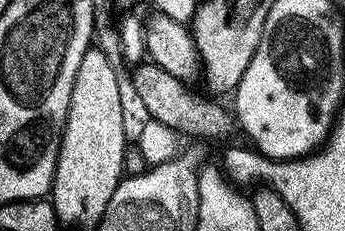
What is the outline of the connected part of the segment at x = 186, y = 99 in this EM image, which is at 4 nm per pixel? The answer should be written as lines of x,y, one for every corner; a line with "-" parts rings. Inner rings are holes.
146,62
139,65
132,75
138,96
144,102
153,120
172,129
178,133
179,137
230,140
236,134
239,135
239,121
231,109
226,110
216,100
210,102
202,98
195,99
189,92
191,89
184,82
174,78
172,74
168,74
157,64

